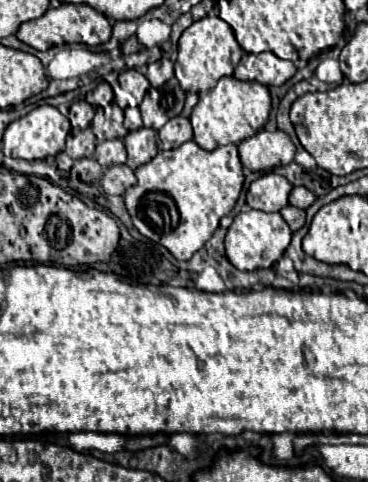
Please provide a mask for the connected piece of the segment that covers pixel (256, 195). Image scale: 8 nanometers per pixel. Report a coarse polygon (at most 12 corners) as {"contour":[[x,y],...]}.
{"contour":[[276,173],[252,181],[246,201],[252,209],[282,211],[292,183]]}

